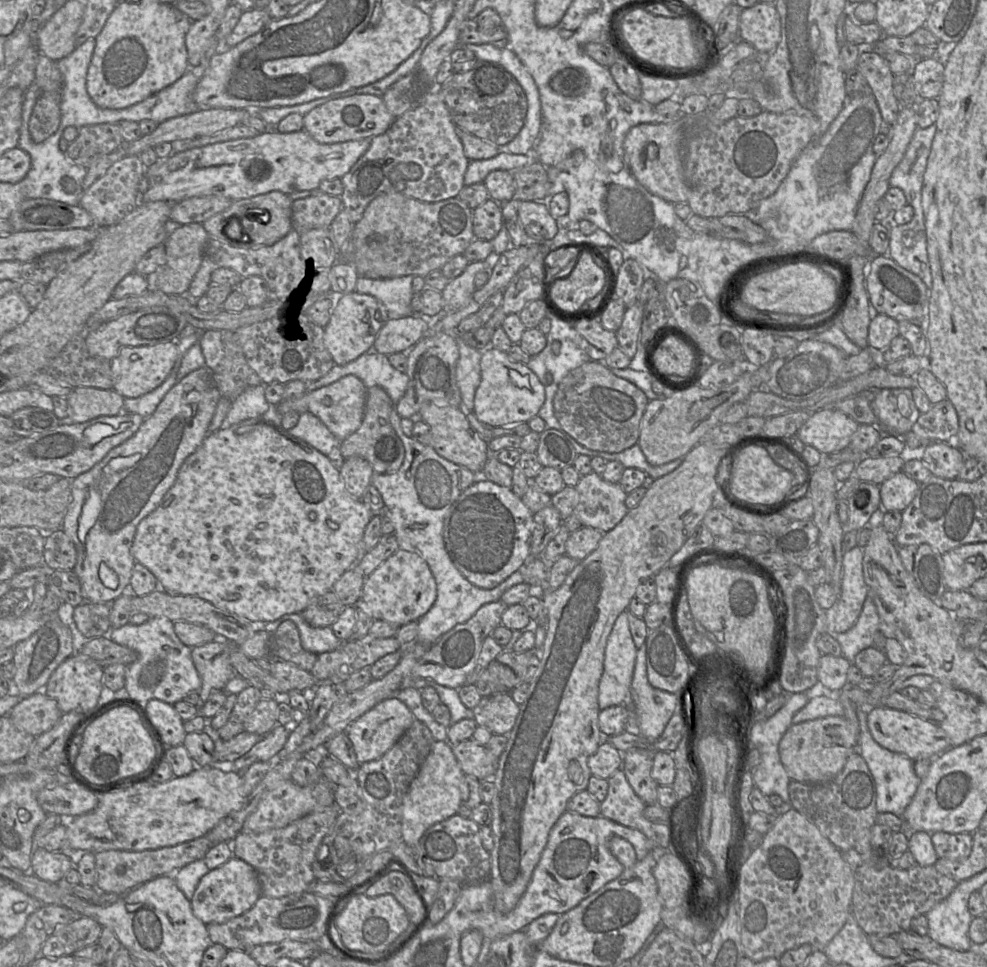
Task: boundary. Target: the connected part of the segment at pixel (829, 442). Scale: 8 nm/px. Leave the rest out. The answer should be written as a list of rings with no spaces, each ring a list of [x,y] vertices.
[[[833,407],[812,414],[796,432],[804,443],[822,454],[838,452],[849,446],[859,424],[850,416]]]

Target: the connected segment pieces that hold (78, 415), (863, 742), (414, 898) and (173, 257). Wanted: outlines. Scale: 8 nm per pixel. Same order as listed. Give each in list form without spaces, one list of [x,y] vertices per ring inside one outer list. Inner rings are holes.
[[[76,387],[67,395],[68,417],[61,424],[77,424],[121,413],[124,397],[114,389]]]
[[[857,707],[856,710],[860,725],[857,751],[866,761],[876,784],[877,811],[901,816],[913,799],[921,779],[915,773],[912,759],[882,747],[873,739],[867,723],[867,709],[866,707]]]
[[[387,872],[363,891],[363,895],[369,897],[384,894],[393,895],[406,910],[409,925],[395,941],[404,939],[420,923],[425,914],[417,888],[410,877],[399,872]]]
[[[201,223],[182,225],[165,242],[166,263],[153,278],[153,286],[165,294],[187,295],[200,268],[209,234]]]

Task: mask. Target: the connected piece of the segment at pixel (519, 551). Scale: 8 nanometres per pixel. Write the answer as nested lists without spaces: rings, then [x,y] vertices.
[[[478,477],[450,507],[444,520],[443,539],[458,571],[473,585],[492,589],[532,557],[533,530],[534,514],[511,488]]]

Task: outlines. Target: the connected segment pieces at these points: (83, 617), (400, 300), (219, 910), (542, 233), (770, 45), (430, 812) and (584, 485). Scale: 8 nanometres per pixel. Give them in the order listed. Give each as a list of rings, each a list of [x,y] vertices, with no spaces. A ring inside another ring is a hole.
[[[83,602],[74,607],[73,621],[87,638],[108,636],[111,630],[109,615],[110,604]]]
[[[415,275],[389,279],[370,279],[358,277],[355,290],[378,299],[387,309],[389,318],[413,315],[411,300],[412,281]]]
[[[232,856],[201,878],[191,899],[191,908],[205,925],[222,924],[250,910],[261,895],[261,884],[255,869],[244,860]]]
[[[511,199],[499,204],[510,246],[549,244],[558,234],[557,222],[550,215],[546,202]]]
[[[758,2],[742,9],[738,37],[759,53],[772,53],[781,38],[780,17],[775,5]]]
[[[435,741],[430,753],[423,762],[417,776],[414,778],[404,796],[402,809],[402,838],[409,846],[416,846],[428,828],[442,822],[458,813],[462,804],[461,785],[465,774],[456,759],[452,745],[448,741]]]
[[[594,471],[582,476],[575,486],[579,502],[572,515],[583,527],[592,527],[606,533],[627,514],[627,494],[619,483],[605,481]]]

